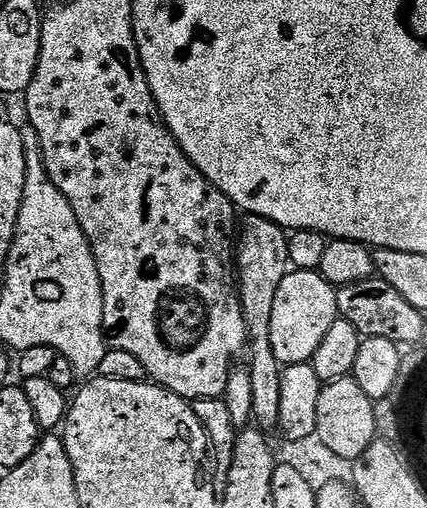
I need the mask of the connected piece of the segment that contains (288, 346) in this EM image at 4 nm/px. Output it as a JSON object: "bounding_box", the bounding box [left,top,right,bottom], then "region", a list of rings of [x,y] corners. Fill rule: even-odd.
{"bounding_box":[270,270,338,365],"region":[[[289,270],[274,298],[270,322],[270,346],[274,357],[282,365],[307,363],[312,360],[322,337],[338,318],[336,310],[337,288],[331,287],[319,271]]]}

